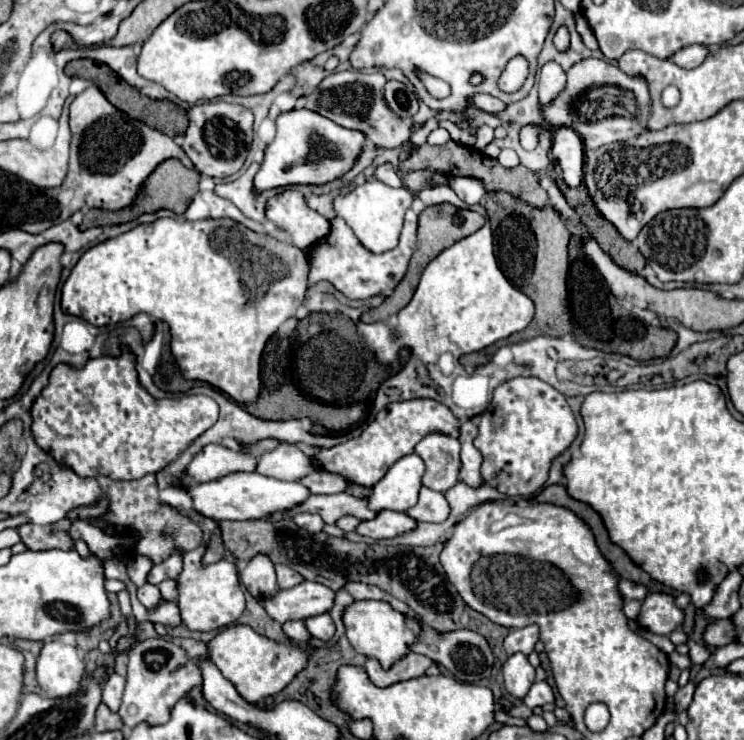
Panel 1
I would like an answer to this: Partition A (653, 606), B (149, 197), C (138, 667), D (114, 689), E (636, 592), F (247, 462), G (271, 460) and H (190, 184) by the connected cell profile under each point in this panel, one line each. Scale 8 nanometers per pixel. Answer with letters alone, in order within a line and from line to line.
A
B H
C
D
E
F
G

